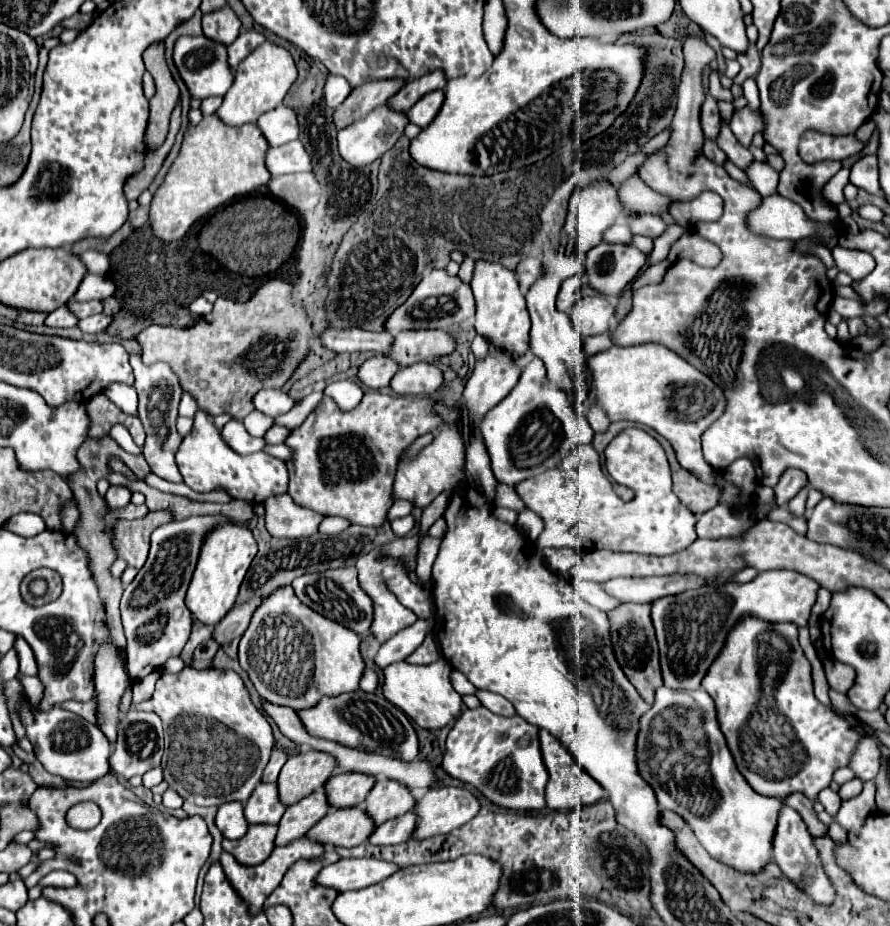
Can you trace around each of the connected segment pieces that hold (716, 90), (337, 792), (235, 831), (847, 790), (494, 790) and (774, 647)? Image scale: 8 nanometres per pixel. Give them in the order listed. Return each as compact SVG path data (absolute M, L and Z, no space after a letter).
M714 70L711 71L709 76L709 94L717 101L732 102L734 100L731 91L721 86L720 76Z
M337 772L333 774L327 784L325 792L331 798L329 804L335 808L345 808L345 806L361 806L365 802L365 796L373 788L375 778L359 772Z
M231 802L231 804L219 806L215 822L225 838L237 840L237 838L243 838L243 834L247 834L249 824L247 824L245 814L243 814L243 804L241 802Z
M855 778L855 780L851 780L851 782L847 782L847 784L843 784L843 786L841 786L839 796L841 796L843 800L849 800L849 798L853 798L853 796L861 794L861 788L863 788L863 782L861 782L859 778Z
M485 706L465 710L447 736L443 768L449 776L473 784L491 802L511 810L545 808L545 786L549 780L539 748L539 728L519 716L497 716Z
M741 618L735 628L731 628L731 634L727 634L727 642L709 666L701 686L717 704L719 726L739 772L749 786L763 796L785 798L791 792L801 792L815 800L817 794L831 784L833 772L849 766L851 754L861 740L861 734L851 728L847 720L833 714L831 708L813 696L811 664L797 642L797 626L793 622L769 624L761 622L761 618Z

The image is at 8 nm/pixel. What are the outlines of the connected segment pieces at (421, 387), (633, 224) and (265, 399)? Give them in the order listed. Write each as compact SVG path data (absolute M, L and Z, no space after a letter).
M431 362L401 368L391 380L391 388L401 396L433 394L443 386L443 370Z
M641 214L641 218L633 216L633 220L629 220L627 224L633 234L641 234L649 238L659 238L667 230L667 224L659 216L647 216L647 214Z
M261 390L253 398L253 402L255 402L257 410L261 410L263 414L273 416L273 418L287 414L295 406L295 400L289 398L289 394L283 390Z

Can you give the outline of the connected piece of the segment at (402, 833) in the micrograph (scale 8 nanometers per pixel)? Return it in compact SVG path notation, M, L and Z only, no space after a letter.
M407 812L401 818L391 818L377 826L377 830L371 834L369 842L377 846L391 846L391 844L401 844L413 838L417 826L417 814Z

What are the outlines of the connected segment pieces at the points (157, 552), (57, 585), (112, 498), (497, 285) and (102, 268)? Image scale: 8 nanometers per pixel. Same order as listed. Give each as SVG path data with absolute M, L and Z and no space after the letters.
M199 516L199 518L187 518L187 520L175 520L169 524L163 524L155 528L151 534L151 552L145 562L145 566L139 570L135 580L125 588L123 598L121 598L121 620L127 636L127 654L129 654L129 674L133 680L141 680L149 674L149 670L155 670L163 666L171 656L179 656L185 642L189 640L191 634L191 612L185 606L185 592L191 582L191 576L197 566L197 558L203 546L203 538L215 530L221 524L231 522L231 518L221 518L221 516Z
M46 569L34 571L34 576L36 576L36 578L40 578L40 571L43 571L43 579L45 579L48 584L46 593L41 597L34 597L29 593L28 585L30 583L30 576L33 576L33 571L26 575L22 580L20 584L20 592L25 602L36 607L41 607L56 600L60 596L62 592L62 580L60 575L54 570Z
M111 486L105 494L105 500L111 508L123 508L131 502L131 490L127 490L125 486Z
M475 262L475 274L471 290L477 302L477 322L475 328L479 334L491 340L491 346L513 352L515 356L525 356L529 352L529 328L531 320L525 306L525 296L519 290L519 282L513 272L499 266L497 262Z
M87 250L81 254L81 260L85 262L89 274L107 274L109 270L109 254L103 254L99 250Z

